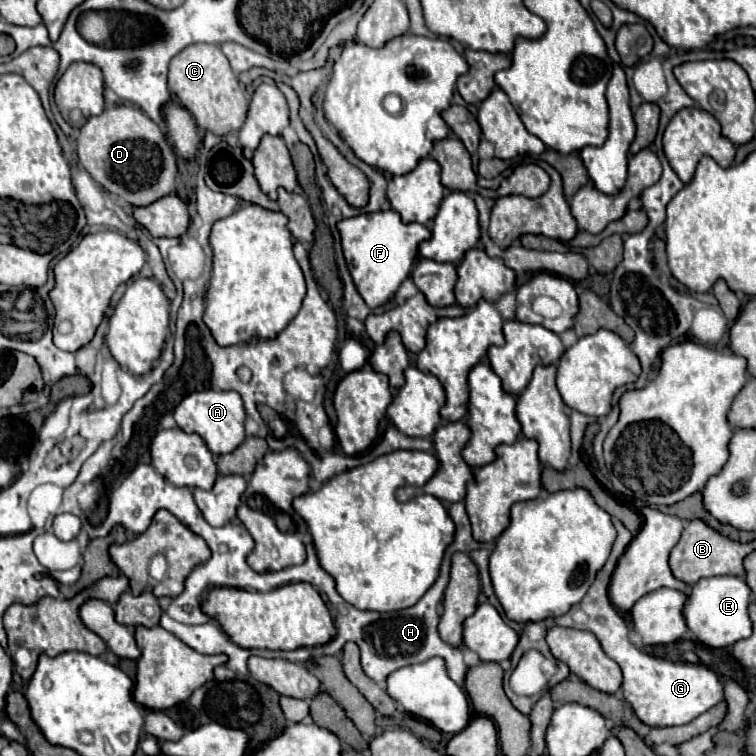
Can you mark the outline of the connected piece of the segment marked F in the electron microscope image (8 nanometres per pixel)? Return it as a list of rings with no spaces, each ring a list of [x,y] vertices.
[[[395,211],[365,213],[339,221],[343,253],[359,295],[369,307],[379,307],[393,297],[399,283],[409,277],[417,257],[417,245],[429,239],[429,229],[421,223],[403,223]]]

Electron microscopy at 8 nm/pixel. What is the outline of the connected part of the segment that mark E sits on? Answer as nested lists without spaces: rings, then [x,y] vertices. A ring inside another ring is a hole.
[[[721,575],[707,577],[693,585],[689,601],[685,605],[687,627],[695,633],[695,637],[709,647],[729,647],[741,639],[747,639],[753,633],[753,625],[749,619],[749,597],[751,589],[743,577]]]

